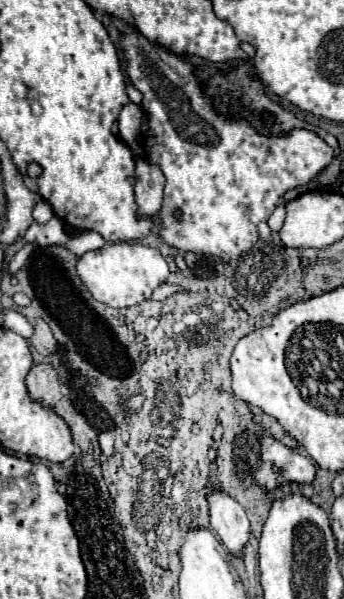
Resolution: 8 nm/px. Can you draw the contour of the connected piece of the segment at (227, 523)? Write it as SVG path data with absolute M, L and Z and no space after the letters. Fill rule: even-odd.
M211 488L207 492L211 528L235 556L243 556L243 546L249 540L249 520L243 506L225 490Z

